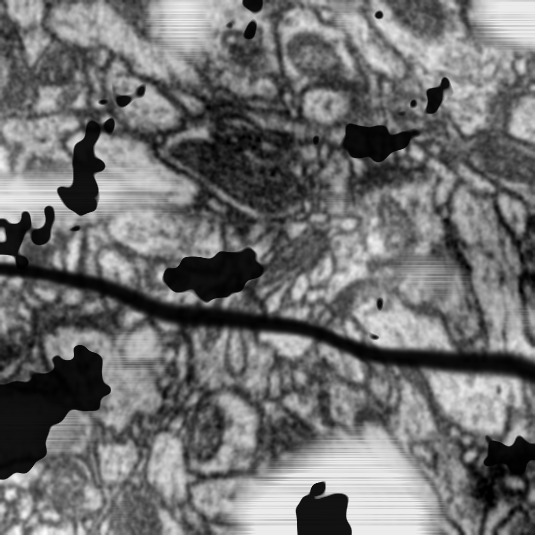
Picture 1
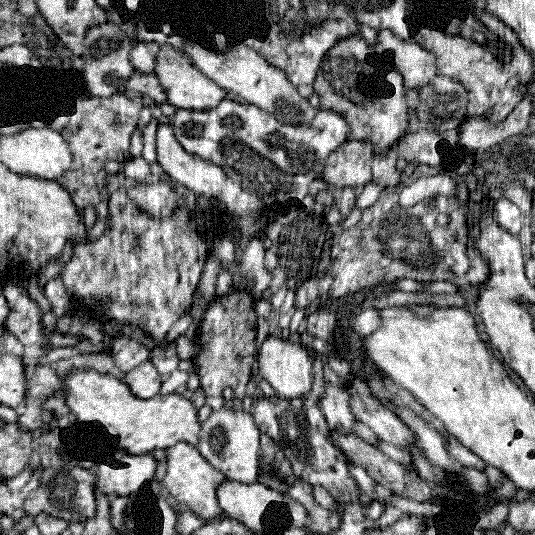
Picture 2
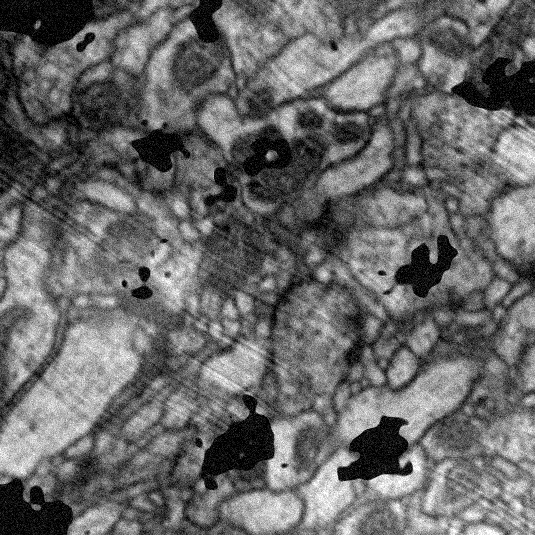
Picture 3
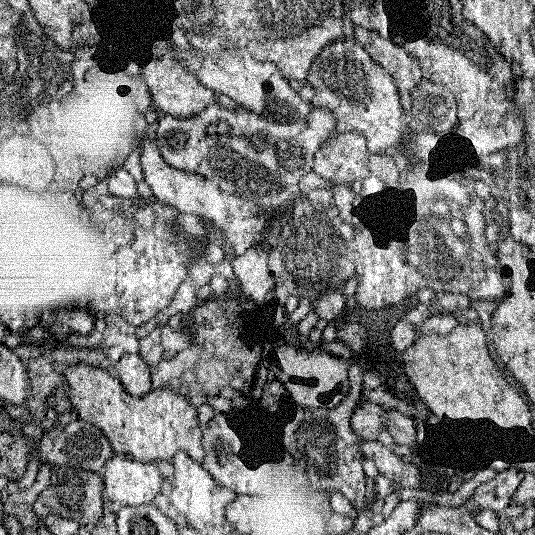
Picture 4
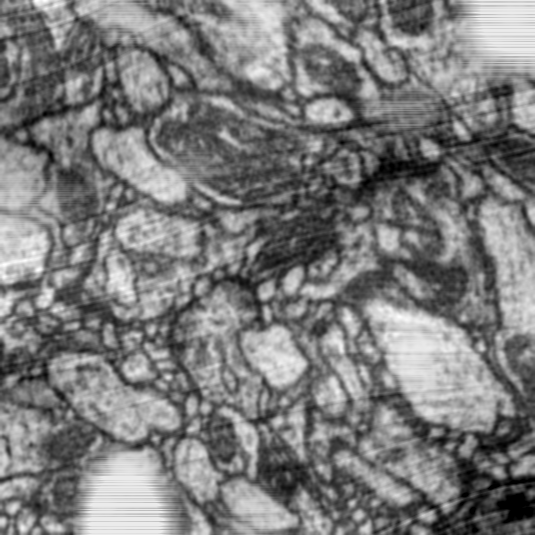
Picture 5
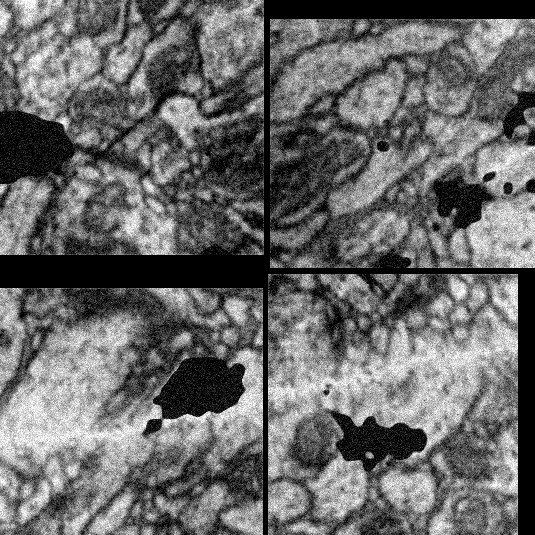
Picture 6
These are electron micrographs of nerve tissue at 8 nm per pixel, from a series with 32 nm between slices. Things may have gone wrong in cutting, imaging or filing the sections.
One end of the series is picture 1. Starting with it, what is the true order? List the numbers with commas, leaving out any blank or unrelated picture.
1, 5, 6, 3, 2, 4

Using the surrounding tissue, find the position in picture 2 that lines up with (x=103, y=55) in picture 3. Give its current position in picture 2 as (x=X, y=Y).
(x=442, y=67)

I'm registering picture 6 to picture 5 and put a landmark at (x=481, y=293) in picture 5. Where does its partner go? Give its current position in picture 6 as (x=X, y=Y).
(x=48, y=247)

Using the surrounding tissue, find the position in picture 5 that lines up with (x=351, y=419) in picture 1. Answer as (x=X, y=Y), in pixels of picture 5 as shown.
(x=321, y=443)

